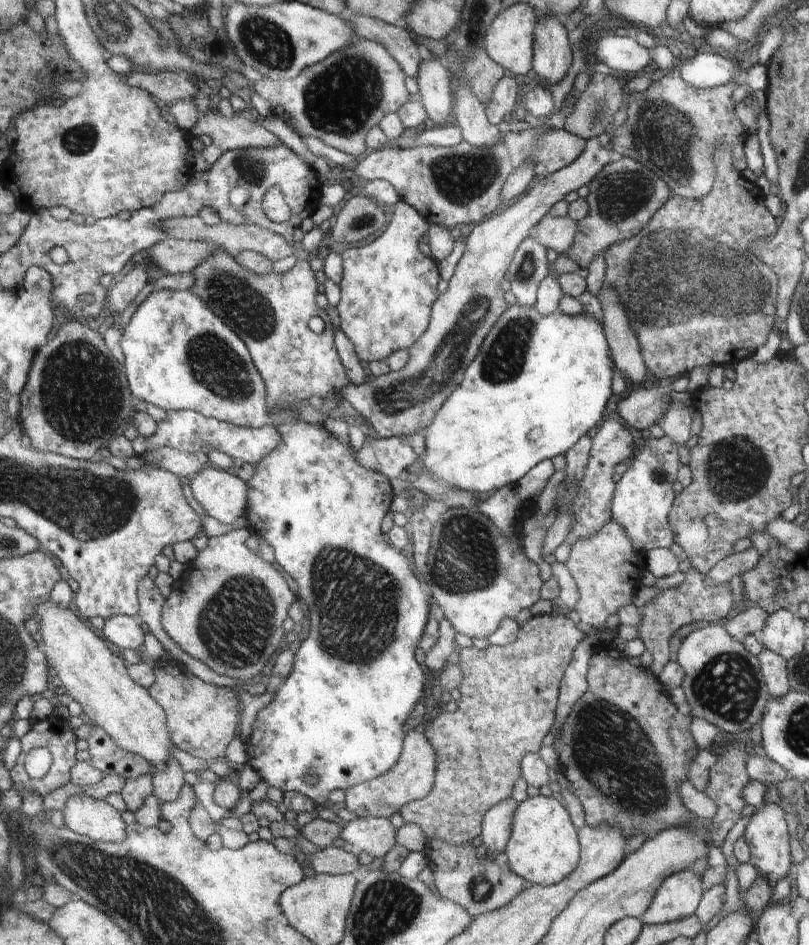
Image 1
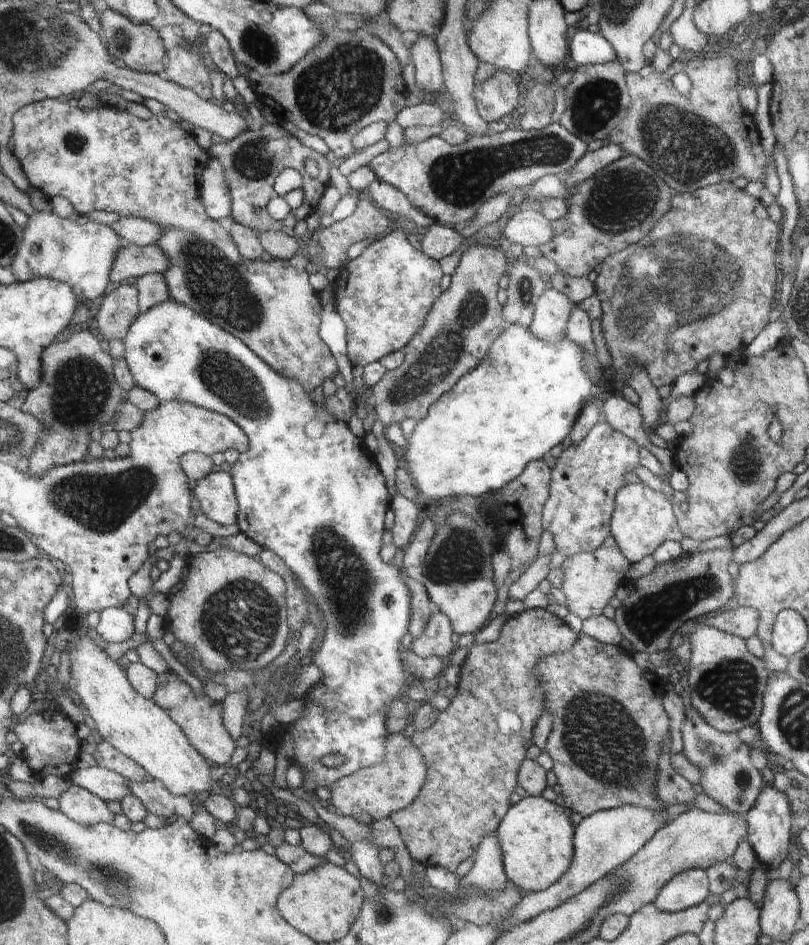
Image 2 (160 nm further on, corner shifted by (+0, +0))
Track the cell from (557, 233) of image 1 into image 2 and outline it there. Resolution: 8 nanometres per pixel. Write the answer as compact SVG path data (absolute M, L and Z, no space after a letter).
M530 207L512 215L503 228L503 241L516 250L523 246L537 246L552 237L551 221Z

